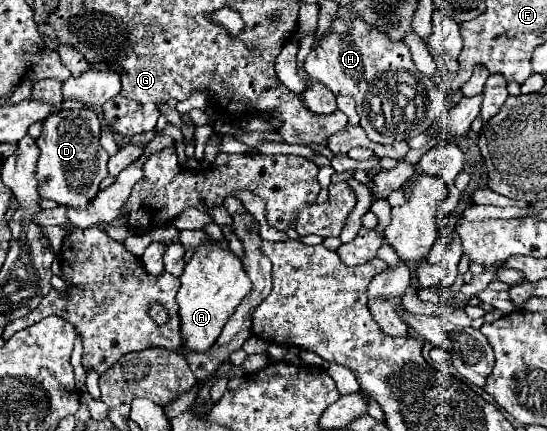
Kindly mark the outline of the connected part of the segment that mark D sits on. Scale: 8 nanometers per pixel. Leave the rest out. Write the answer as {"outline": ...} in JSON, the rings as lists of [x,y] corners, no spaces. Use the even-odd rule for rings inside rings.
{"outline":[[[93,109],[61,111],[43,121],[43,131],[37,137],[41,149],[37,181],[43,199],[53,199],[57,205],[67,205],[71,209],[87,209],[99,193],[99,183],[107,177],[109,155],[99,143],[99,131],[101,121]]]}

